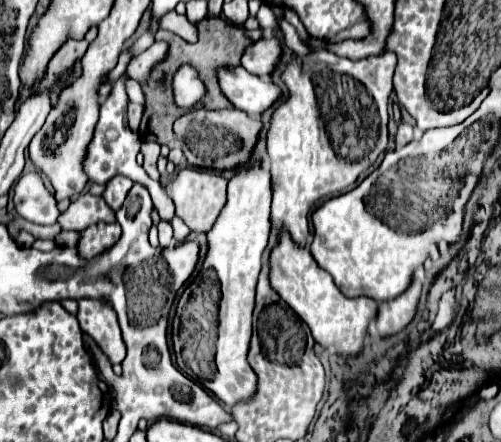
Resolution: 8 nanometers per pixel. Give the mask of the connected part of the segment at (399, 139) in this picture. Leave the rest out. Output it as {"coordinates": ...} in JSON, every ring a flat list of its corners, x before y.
{"coordinates":[[400,122,398,124,398,130,396,130,396,146,406,146,410,140,412,140,412,134,414,130,412,130,412,126,410,124,404,124,404,122]]}

